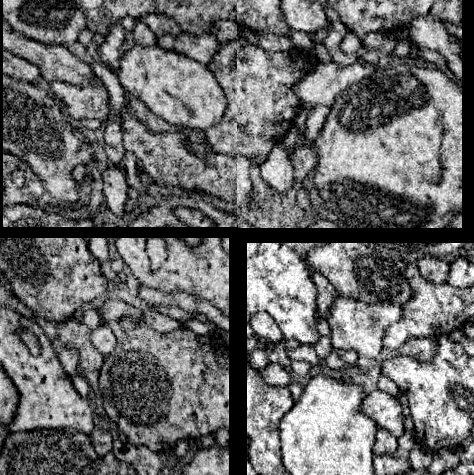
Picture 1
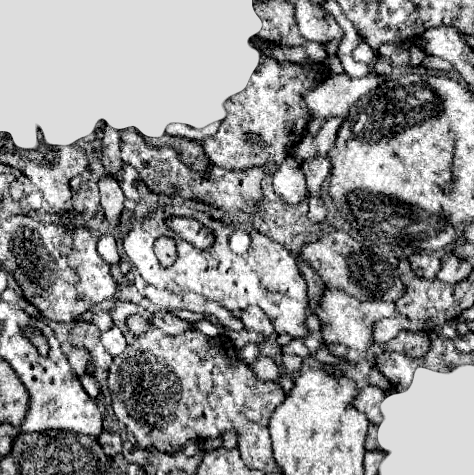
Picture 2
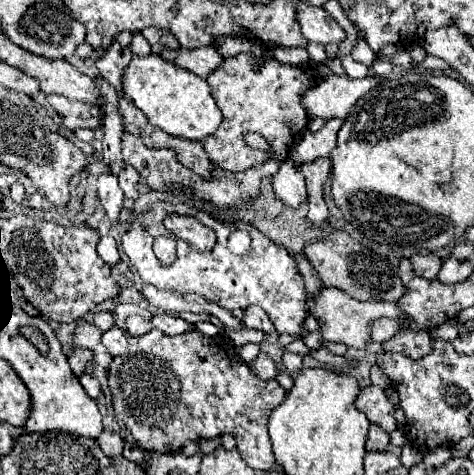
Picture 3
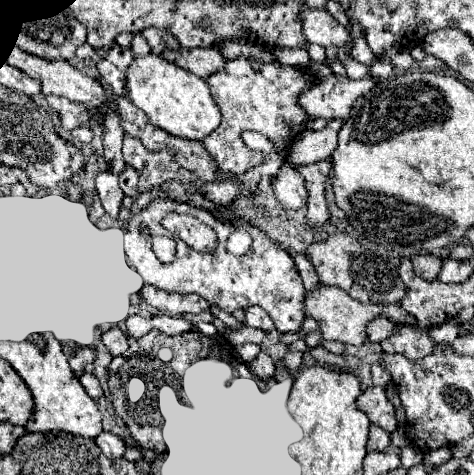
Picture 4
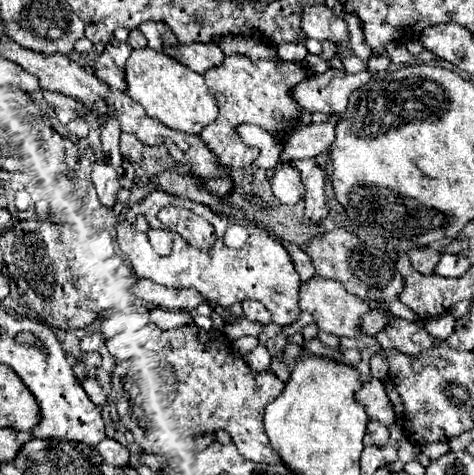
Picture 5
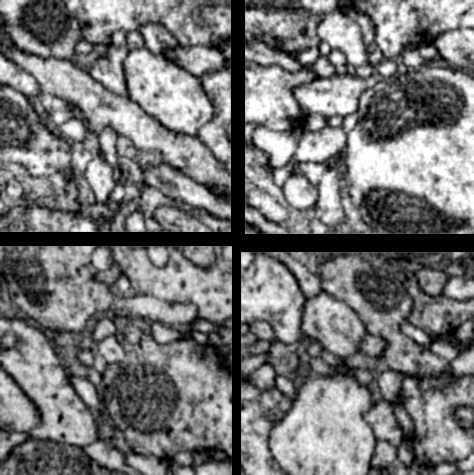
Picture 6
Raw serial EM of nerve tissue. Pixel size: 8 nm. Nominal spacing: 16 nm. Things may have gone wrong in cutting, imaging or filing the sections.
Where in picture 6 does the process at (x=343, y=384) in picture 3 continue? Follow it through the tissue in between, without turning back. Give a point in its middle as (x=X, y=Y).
(x=324, y=444)

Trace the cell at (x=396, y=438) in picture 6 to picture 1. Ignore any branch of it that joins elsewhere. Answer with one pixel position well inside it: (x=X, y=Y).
(x=387, y=413)

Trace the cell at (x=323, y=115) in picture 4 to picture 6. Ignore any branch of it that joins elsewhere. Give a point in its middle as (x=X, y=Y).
(x=326, y=96)

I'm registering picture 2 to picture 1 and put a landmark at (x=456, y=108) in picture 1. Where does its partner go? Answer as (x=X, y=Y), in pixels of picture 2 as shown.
(x=469, y=118)

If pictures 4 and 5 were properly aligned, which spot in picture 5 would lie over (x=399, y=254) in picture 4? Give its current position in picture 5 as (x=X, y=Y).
(x=396, y=248)

